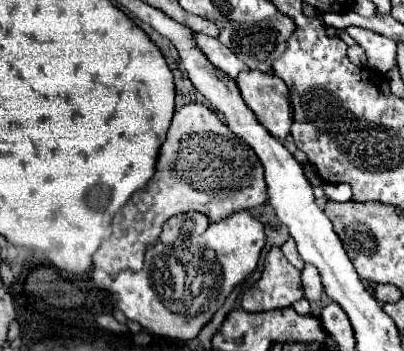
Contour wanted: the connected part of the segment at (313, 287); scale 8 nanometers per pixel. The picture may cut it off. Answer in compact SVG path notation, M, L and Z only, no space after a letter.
M304 266L304 270L302 270L302 288L304 288L304 298L306 300L320 300L324 288L322 288L320 274L318 274L316 268Z

